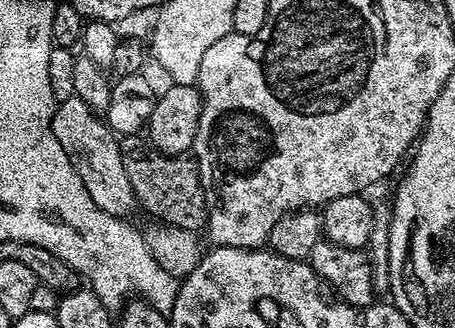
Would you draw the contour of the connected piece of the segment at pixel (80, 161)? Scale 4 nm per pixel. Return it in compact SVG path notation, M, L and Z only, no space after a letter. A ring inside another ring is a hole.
M73 96L56 103L52 131L58 144L62 144L62 152L66 152L70 164L74 164L74 172L82 176L82 184L86 184L90 200L94 200L94 204L98 204L98 208L110 216L131 219L131 214L137 213L138 203L134 188L130 188L126 164L122 164L120 138L108 126L107 121L101 115L95 114L82 100Z

